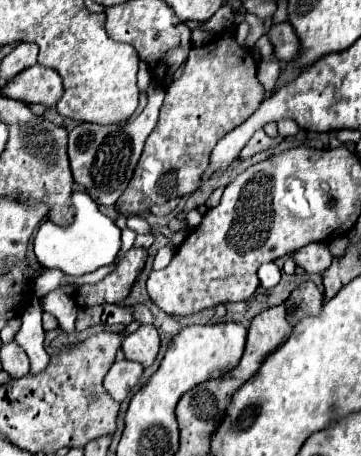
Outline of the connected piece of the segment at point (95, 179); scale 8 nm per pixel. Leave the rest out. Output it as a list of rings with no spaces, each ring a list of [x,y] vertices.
[[[151,88],[147,92],[149,92],[149,102],[147,102],[145,110],[133,122],[111,124],[111,126],[83,122],[69,132],[67,154],[69,154],[73,180],[79,186],[83,186],[87,190],[87,194],[91,198],[95,198],[95,202],[99,206],[113,206],[117,202],[117,198],[123,194],[123,190],[127,188],[127,184],[133,176],[133,170],[137,166],[143,144],[157,124],[157,116],[159,116],[159,108],[161,108],[165,90]]]

